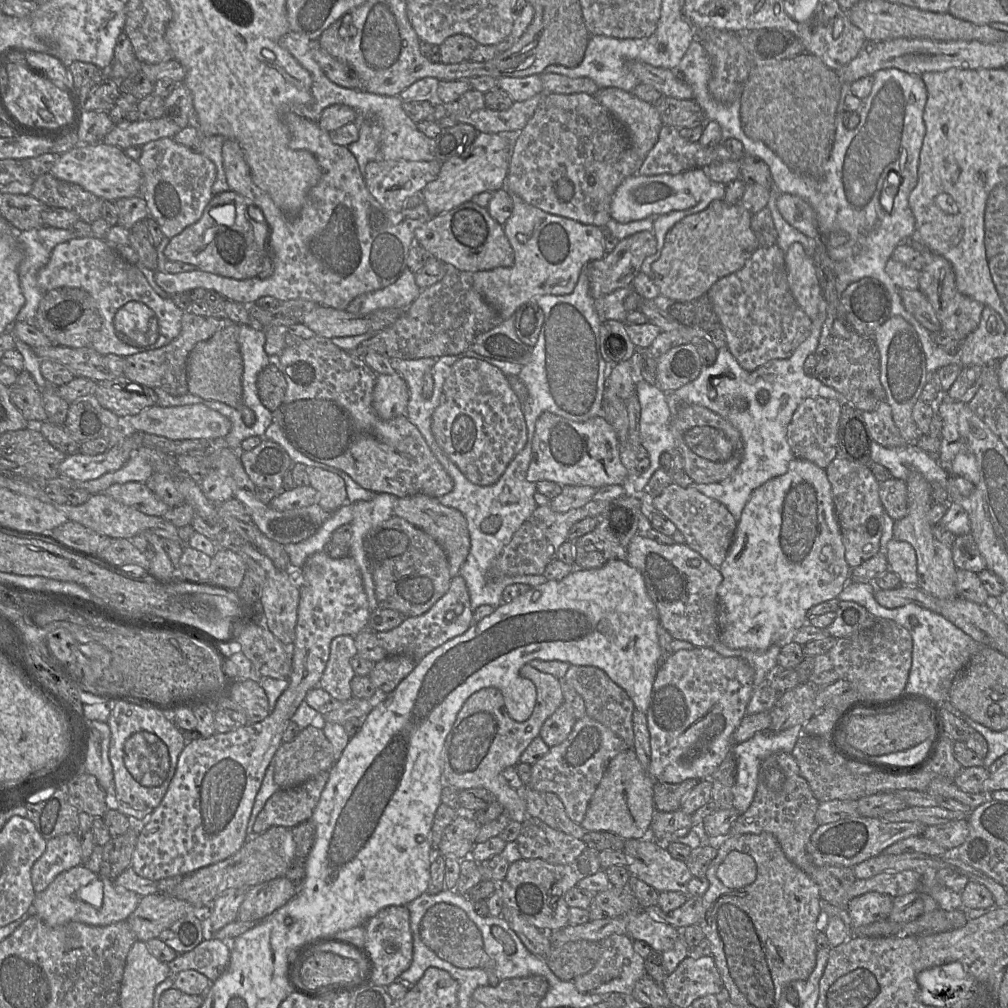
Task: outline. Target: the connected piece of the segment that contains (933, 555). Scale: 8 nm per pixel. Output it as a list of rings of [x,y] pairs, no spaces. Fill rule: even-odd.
[[[912,471],[906,481],[908,512],[902,519],[896,520],[893,527],[893,538],[912,545],[916,552],[918,586],[925,592],[940,598],[956,598],[955,578],[957,568],[952,557],[952,547],[949,547],[933,535],[933,527],[928,522],[928,513],[934,501],[931,496],[931,484],[922,474]]]

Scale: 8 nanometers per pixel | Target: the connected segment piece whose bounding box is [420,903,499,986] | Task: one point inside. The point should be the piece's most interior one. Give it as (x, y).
(446, 929)

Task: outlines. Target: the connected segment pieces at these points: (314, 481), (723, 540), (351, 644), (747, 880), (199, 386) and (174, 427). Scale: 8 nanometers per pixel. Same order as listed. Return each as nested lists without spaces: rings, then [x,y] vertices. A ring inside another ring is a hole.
[[[307,467],[310,486],[316,491],[316,503],[327,511],[334,513],[347,501],[343,479],[337,474],[319,467]]]
[[[669,484],[650,501],[650,509],[660,512],[683,534],[685,544],[698,552],[709,564],[719,568],[732,544],[738,521],[720,502],[702,494],[692,485],[683,488]]]
[[[342,635],[330,643],[330,654],[319,685],[338,701],[345,702],[352,697],[351,680],[355,673],[351,659],[357,655],[354,637]]]
[[[731,851],[718,867],[717,877],[731,889],[751,885],[757,877],[755,860],[747,853]]]
[[[226,320],[209,339],[201,341],[191,351],[187,361],[188,392],[207,401],[218,401],[238,410],[247,426],[256,422],[254,412],[243,400],[243,359],[238,343],[239,324]]]
[[[204,404],[174,407],[154,405],[124,422],[129,431],[165,437],[169,440],[225,438],[231,429],[231,422],[228,418]]]

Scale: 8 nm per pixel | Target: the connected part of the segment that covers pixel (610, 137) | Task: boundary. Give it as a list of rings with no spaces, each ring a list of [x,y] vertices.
[[[546,93],[545,98],[540,102],[535,113],[528,121],[523,130],[518,134],[515,141],[508,174],[505,178],[504,189],[511,195],[516,194],[528,204],[535,206],[547,213],[576,220],[583,224],[589,224],[604,228],[611,219],[611,202],[618,186],[624,179],[631,175],[638,174],[644,159],[640,158],[630,147],[624,126],[602,106],[594,95],[588,93],[557,94]]]

